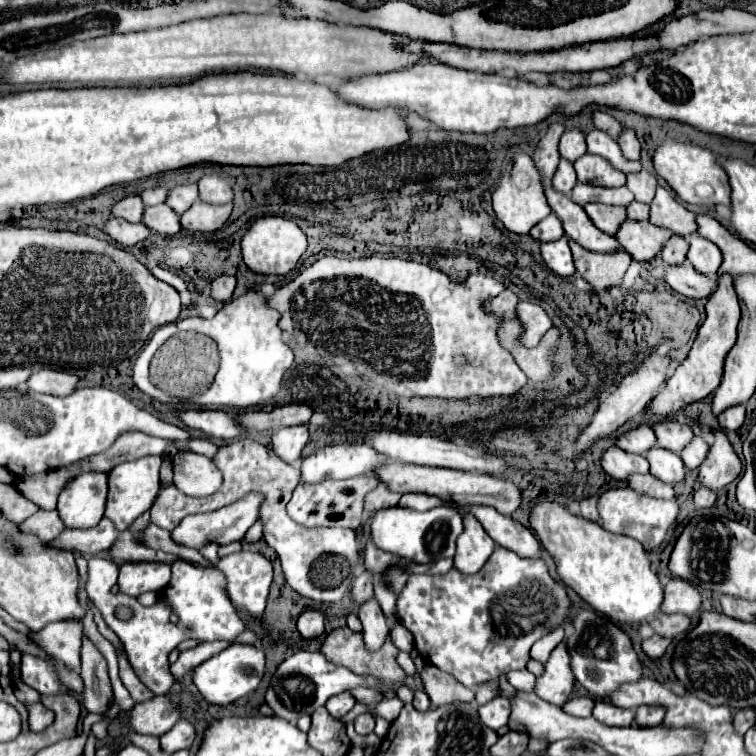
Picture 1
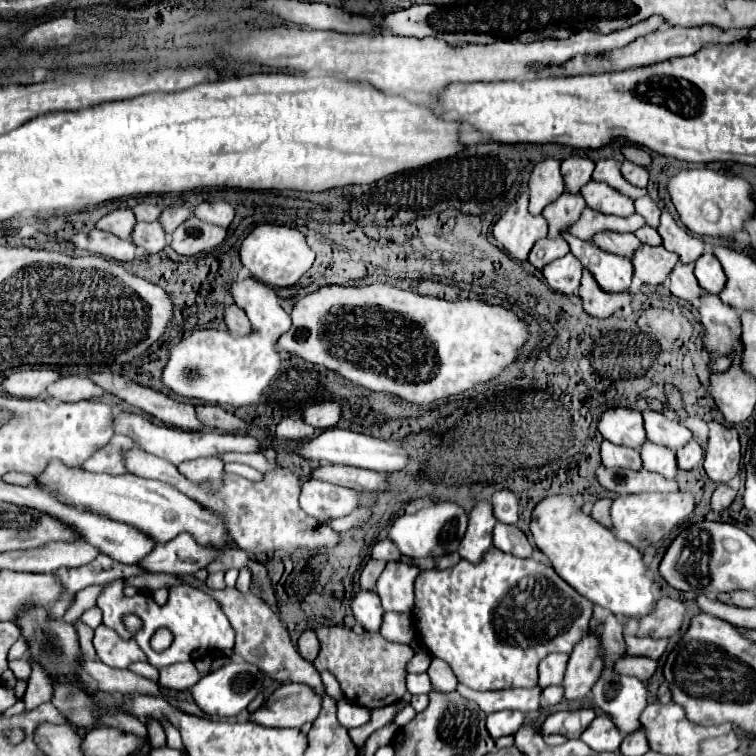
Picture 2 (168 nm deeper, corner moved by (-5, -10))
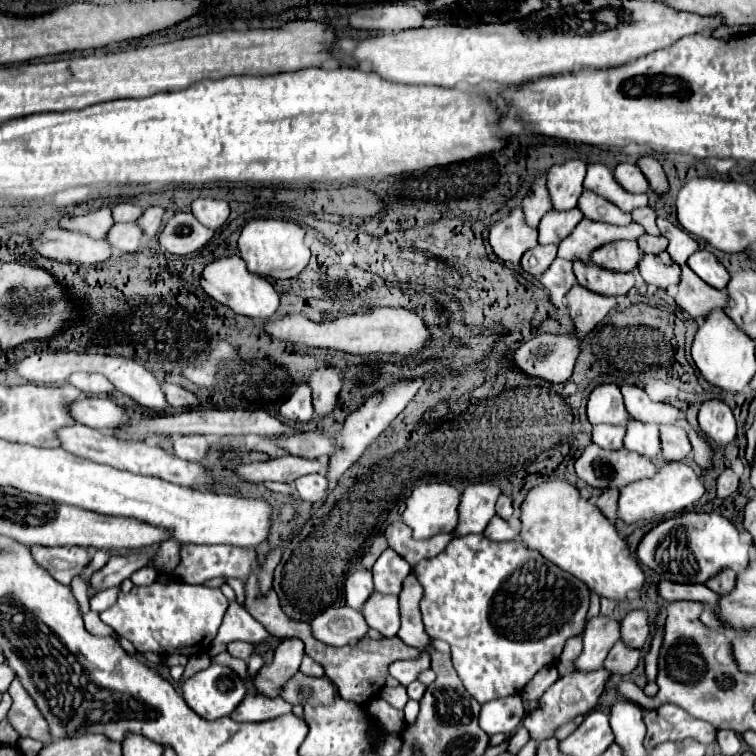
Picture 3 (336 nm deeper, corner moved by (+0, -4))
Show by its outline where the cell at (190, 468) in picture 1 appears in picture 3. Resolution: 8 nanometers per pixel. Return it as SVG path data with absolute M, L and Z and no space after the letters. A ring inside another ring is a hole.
M176 436L174 438L174 454L184 460L204 460L210 450L206 436Z

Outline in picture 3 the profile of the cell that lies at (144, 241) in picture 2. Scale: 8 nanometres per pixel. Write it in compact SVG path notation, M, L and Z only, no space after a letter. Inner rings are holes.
M136 222L114 224L112 230L108 232L108 242L122 252L136 252L142 246L142 240L144 240L144 232L140 230L140 226L136 226Z

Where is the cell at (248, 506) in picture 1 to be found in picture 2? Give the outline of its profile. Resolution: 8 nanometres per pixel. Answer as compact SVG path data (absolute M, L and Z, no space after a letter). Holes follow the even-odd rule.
M181 534L169 544L157 544L137 566L151 574L191 574L205 568L213 554L217 554L217 548L199 546L189 534Z

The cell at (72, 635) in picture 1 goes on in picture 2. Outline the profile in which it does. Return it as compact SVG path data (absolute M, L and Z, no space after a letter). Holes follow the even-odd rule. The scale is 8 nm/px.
M93 606L91 610L87 610L87 612L81 616L81 620L83 620L87 626L97 628L97 626L101 624L101 610L99 610L97 606Z

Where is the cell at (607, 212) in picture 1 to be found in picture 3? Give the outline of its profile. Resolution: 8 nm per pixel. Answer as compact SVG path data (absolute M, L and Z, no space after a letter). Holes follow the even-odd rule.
M624 240L624 242L610 242L608 246L600 246L600 250L594 250L592 262L610 270L630 272L636 270L640 256L642 254L638 244L634 240Z

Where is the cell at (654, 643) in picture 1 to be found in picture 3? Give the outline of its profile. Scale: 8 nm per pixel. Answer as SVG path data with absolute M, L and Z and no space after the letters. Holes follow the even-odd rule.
M600 668L600 670L594 670L594 672L572 672L568 676L558 678L544 692L544 696L538 700L538 710L528 714L526 720L524 720L524 726L528 728L530 738L532 740L550 738L558 726L570 722L578 714L588 714L596 706L598 696L602 694L602 690L604 690L604 686L608 684L610 678L612 678L612 672L608 672L606 668Z

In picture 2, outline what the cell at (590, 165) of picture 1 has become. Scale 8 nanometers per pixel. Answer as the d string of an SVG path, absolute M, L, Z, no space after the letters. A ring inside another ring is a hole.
M595 180L585 184L585 188L581 188L581 196L585 198L585 202L591 210L601 212L601 214L627 218L635 212L633 200L629 200L627 196L621 196L617 190L609 188L607 184L601 184Z

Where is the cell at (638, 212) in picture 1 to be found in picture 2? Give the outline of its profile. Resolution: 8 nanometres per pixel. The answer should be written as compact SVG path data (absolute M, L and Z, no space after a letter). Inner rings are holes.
M649 226L639 228L639 230L635 232L635 236L639 238L641 244L649 244L649 246L659 246L659 244L661 244L661 236L659 236L659 232L657 232L655 228L649 228Z

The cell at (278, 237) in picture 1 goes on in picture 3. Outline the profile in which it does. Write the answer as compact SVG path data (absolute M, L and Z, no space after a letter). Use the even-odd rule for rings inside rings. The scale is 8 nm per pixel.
M250 220L240 232L238 250L248 270L264 278L294 278L310 260L310 250L304 244L304 230L286 220Z

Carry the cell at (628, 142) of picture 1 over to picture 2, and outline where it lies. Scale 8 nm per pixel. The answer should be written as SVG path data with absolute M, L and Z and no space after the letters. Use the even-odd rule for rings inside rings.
M623 162L621 164L621 174L627 182L631 182L633 186L639 186L639 188L645 188L647 182L649 182L649 172L633 162Z

